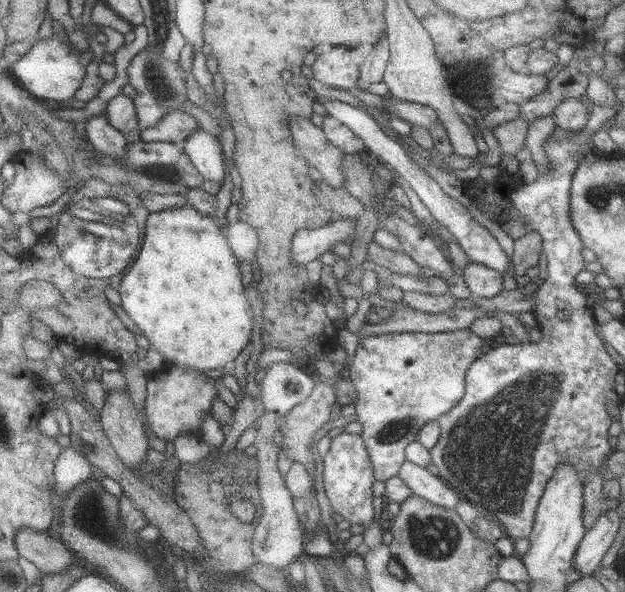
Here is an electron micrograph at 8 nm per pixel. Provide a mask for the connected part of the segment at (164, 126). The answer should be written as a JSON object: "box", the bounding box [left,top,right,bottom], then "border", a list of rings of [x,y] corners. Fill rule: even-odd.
{"box":[140,110,201,144],"border":[[[174,110],[166,114],[155,126],[141,129],[140,138],[147,142],[171,142],[183,144],[187,135],[195,129],[201,129],[197,121],[185,110]]]}

